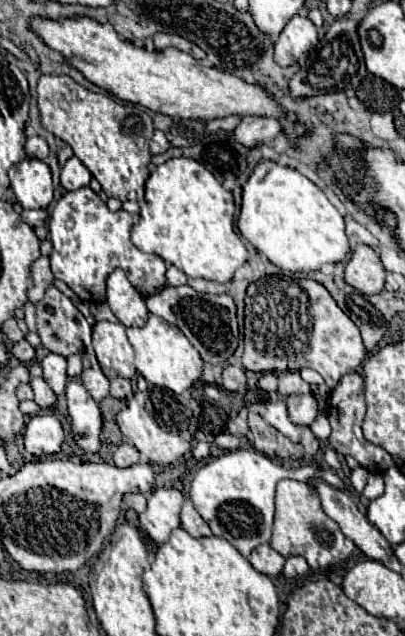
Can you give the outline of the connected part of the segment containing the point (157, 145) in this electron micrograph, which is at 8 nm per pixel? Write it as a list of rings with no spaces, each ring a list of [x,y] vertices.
[[[155,130],[155,136],[151,138],[151,144],[149,146],[151,146],[151,154],[163,154],[165,150],[171,148],[169,140],[165,138],[165,134],[161,130]]]

